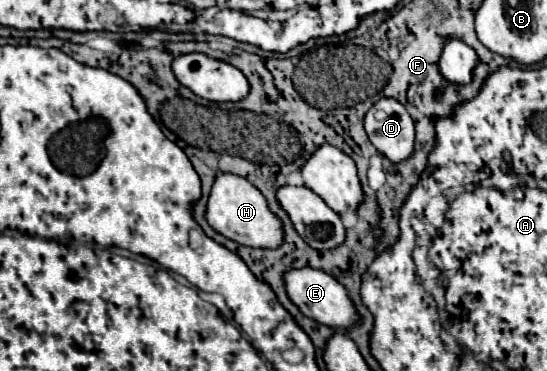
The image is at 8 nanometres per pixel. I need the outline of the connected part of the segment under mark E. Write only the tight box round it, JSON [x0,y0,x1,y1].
[284,267,360,331]

